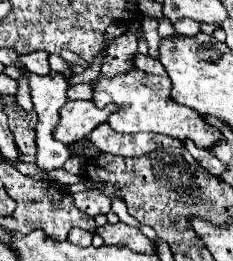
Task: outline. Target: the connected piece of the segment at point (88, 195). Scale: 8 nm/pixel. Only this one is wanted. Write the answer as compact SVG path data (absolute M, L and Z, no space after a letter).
M86 189L76 192L74 202L76 202L76 208L88 216L98 216L98 214L110 212L110 198L99 190Z

